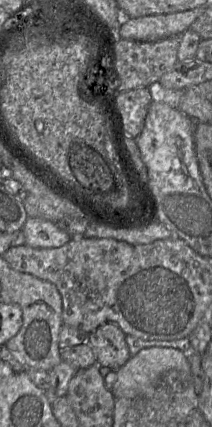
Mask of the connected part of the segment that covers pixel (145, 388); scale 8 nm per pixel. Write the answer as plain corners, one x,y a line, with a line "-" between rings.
169,347
143,348
116,370
117,377
111,392
114,398
136,398
149,394
156,386
159,378
170,370
191,373
188,359
181,350

